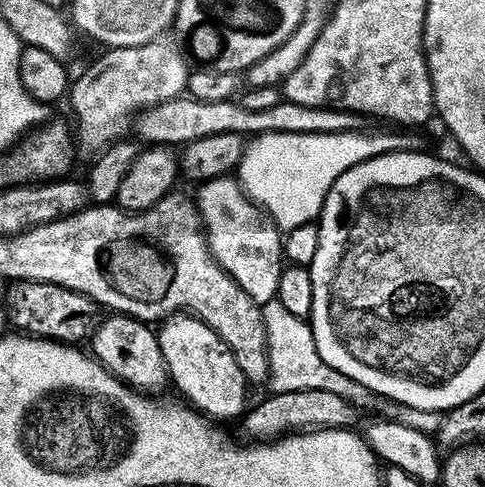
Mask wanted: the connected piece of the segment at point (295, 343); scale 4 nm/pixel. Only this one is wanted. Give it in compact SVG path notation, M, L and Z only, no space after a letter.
M278 299L261 305L264 316L266 350L269 352L270 377L266 381L268 390L273 394L300 390L330 391L344 396L354 403L355 407L370 408L378 402L378 396L362 384L344 376L331 365L324 364L320 354L316 351L315 336L309 321L292 315Z

